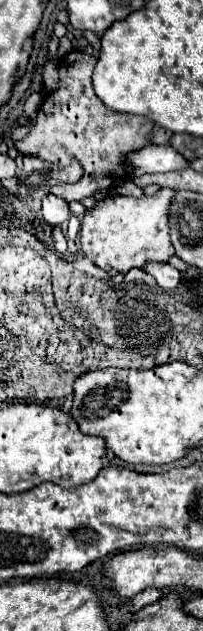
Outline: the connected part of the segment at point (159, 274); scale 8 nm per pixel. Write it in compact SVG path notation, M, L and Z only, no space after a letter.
M148 263L146 265L146 271L148 275L152 275L158 283L160 289L176 289L182 281L182 273L178 269L174 269L172 265L164 265L164 263Z

